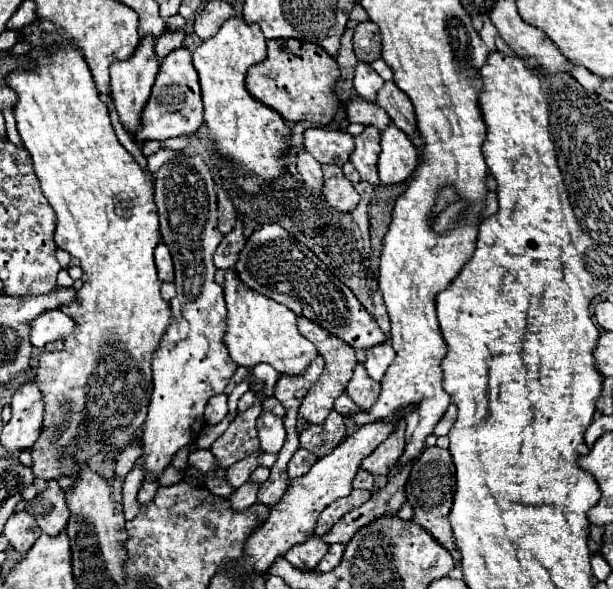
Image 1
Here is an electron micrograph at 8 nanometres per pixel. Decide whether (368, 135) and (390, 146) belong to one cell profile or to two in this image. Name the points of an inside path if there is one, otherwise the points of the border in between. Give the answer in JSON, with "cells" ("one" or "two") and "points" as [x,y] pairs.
{"cells":"two","points":[[380,131],[381,152],[379,153],[378,158],[378,176],[380,182]]}

